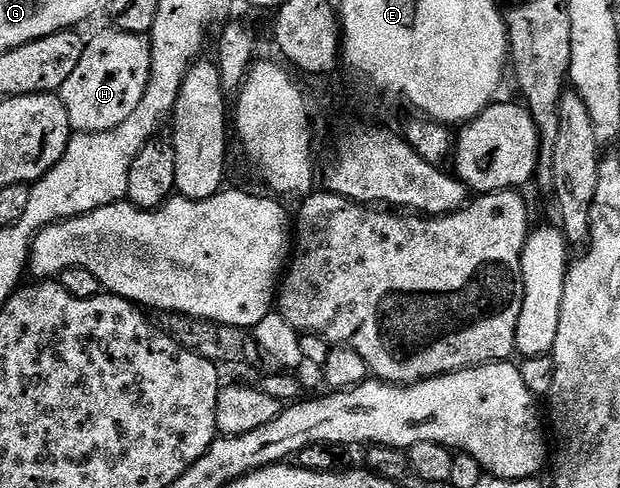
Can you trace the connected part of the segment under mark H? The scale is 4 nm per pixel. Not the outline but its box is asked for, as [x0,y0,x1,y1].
[59,27,153,135]

